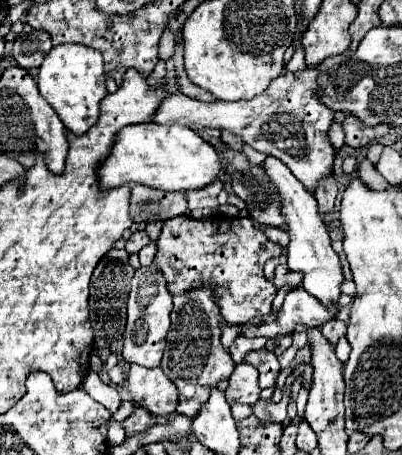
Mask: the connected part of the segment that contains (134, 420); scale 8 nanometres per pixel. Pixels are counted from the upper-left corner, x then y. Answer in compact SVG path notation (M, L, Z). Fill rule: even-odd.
M136 407L136 411L122 423L124 429L126 429L126 435L132 435L132 433L138 433L138 431L146 431L148 427L154 425L154 417L142 409L142 407Z

